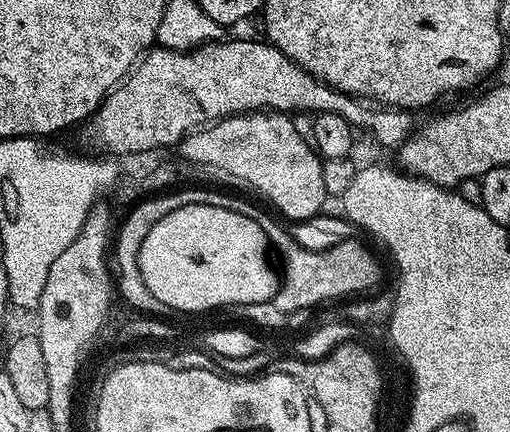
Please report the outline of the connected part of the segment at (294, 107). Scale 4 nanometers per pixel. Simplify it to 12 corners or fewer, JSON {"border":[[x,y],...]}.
{"border":[[272,43],[154,46],[88,120],[113,157],[176,148],[251,111],[339,113],[400,148],[366,105]]}

